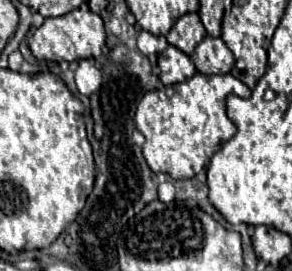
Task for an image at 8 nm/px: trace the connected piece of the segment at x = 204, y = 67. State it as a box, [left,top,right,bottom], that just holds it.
[190,36,234,74]

